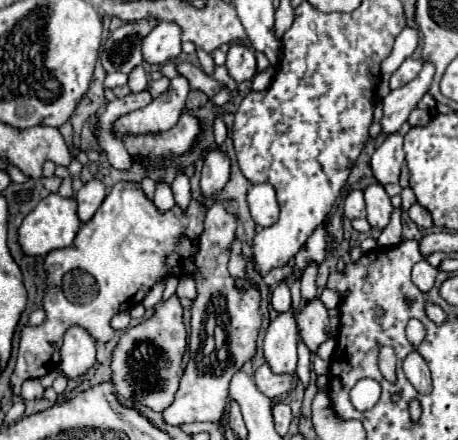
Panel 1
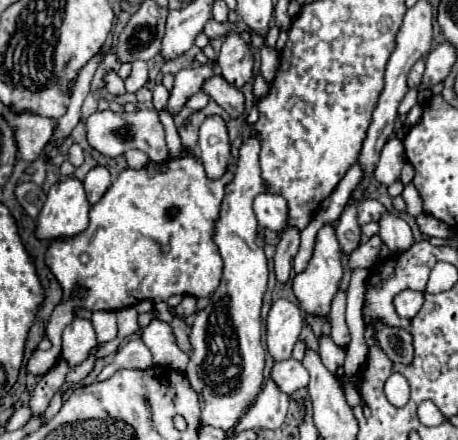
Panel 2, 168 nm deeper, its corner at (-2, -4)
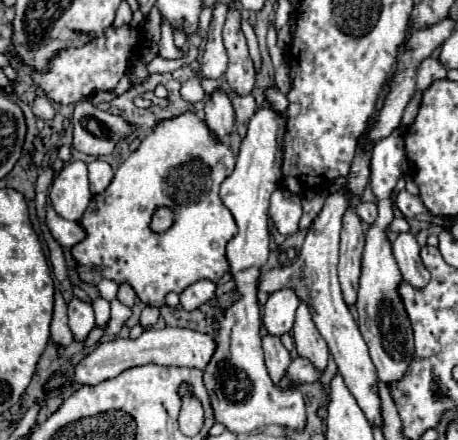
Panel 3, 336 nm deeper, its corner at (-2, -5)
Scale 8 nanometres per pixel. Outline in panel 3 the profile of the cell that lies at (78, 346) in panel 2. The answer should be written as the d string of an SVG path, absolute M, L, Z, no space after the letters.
M72 297L72 301L68 303L68 317L74 339L78 341L86 339L88 333L94 329L94 311L92 311L92 303L88 301Z

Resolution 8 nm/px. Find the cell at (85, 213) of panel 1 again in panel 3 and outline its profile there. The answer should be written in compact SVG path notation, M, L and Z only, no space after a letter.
M100 159L88 163L88 173L90 173L90 191L94 195L102 193L114 177L114 169L106 161L100 161Z

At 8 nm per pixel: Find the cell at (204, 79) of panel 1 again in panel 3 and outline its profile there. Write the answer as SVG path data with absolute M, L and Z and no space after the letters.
M230 93L230 99L232 99L234 111L236 111L236 133L238 133L240 137L246 137L248 121L250 121L250 117L252 117L252 115L254 115L254 111L256 111L254 97L252 97L252 95L238 97L236 93Z

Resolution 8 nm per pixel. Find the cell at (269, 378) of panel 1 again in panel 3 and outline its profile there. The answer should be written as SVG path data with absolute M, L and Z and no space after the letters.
M296 357L288 367L288 377L296 383L314 383L318 377L322 377L322 371L318 371L308 359Z

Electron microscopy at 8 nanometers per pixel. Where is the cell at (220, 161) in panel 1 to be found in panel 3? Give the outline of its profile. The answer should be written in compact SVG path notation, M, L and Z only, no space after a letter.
M224 87L216 89L204 107L204 121L210 125L214 137L224 139L234 129L234 107Z

